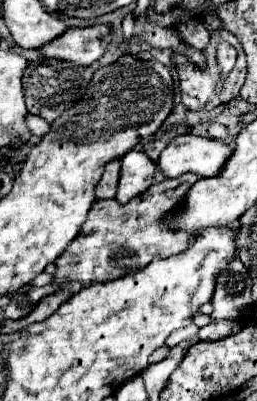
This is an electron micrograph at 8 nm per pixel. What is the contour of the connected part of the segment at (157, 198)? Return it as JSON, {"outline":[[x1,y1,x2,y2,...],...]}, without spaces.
{"outline":[[182,174,174,180,154,184,150,186,150,190,146,190,146,194,134,198,126,206,120,206,118,200,94,202,80,234,56,260,56,280,52,286,62,288,70,282,82,282,86,286,88,282,116,280,142,270,156,256,168,258,180,254,182,250,188,250,188,246,200,232,174,232,162,226,162,218,182,206,182,198,186,198,186,192,196,184,196,180,196,174]]}

